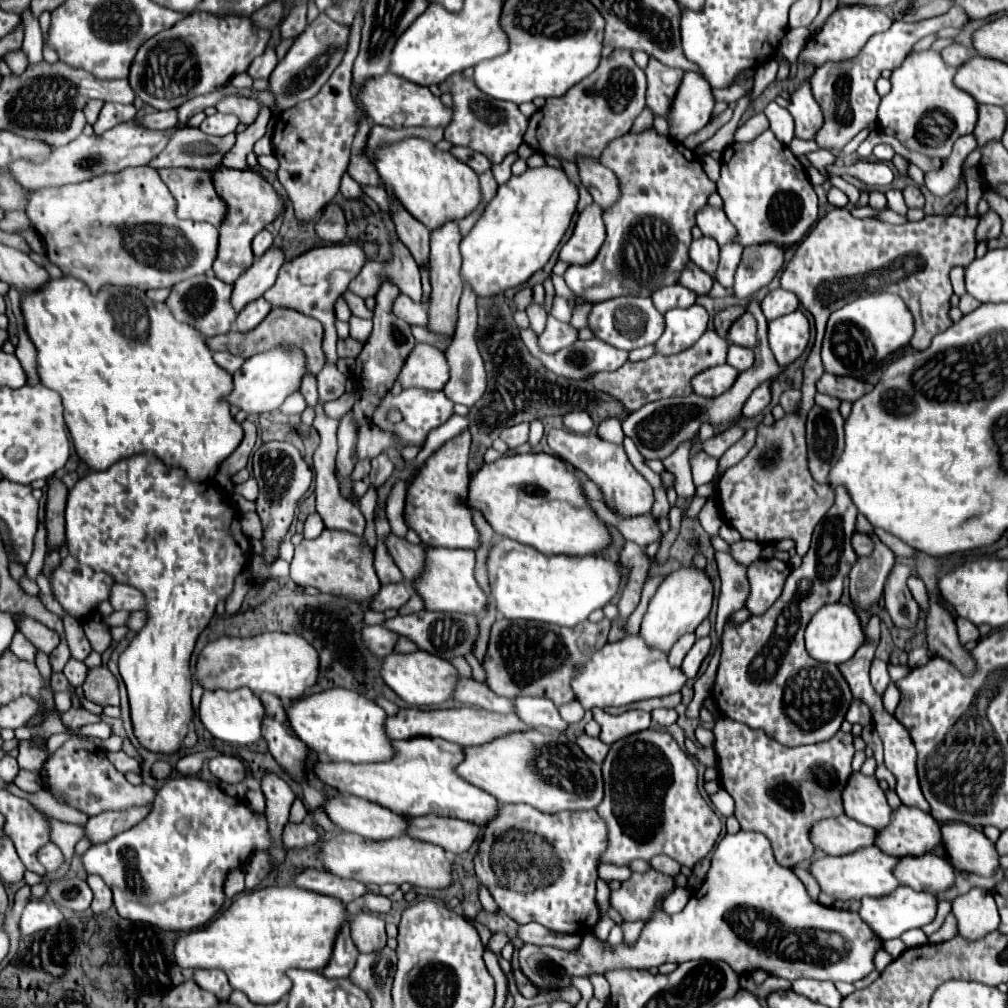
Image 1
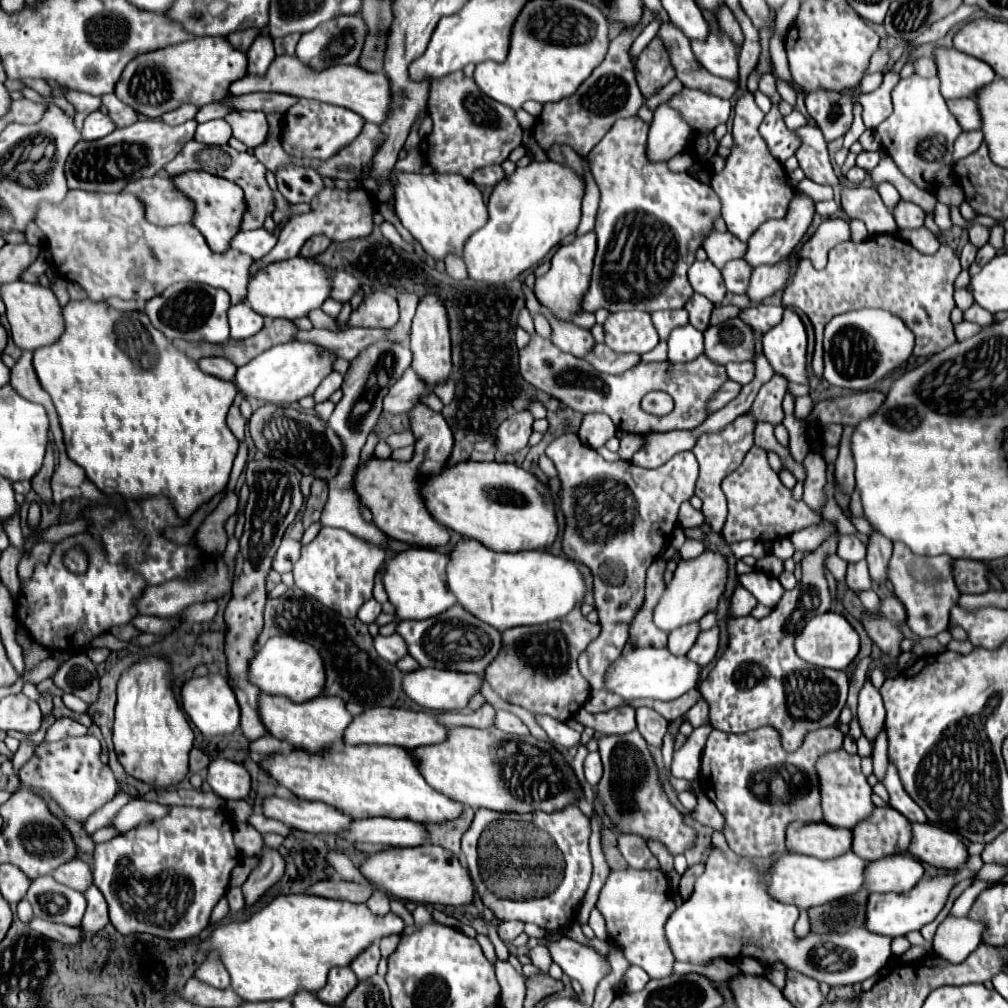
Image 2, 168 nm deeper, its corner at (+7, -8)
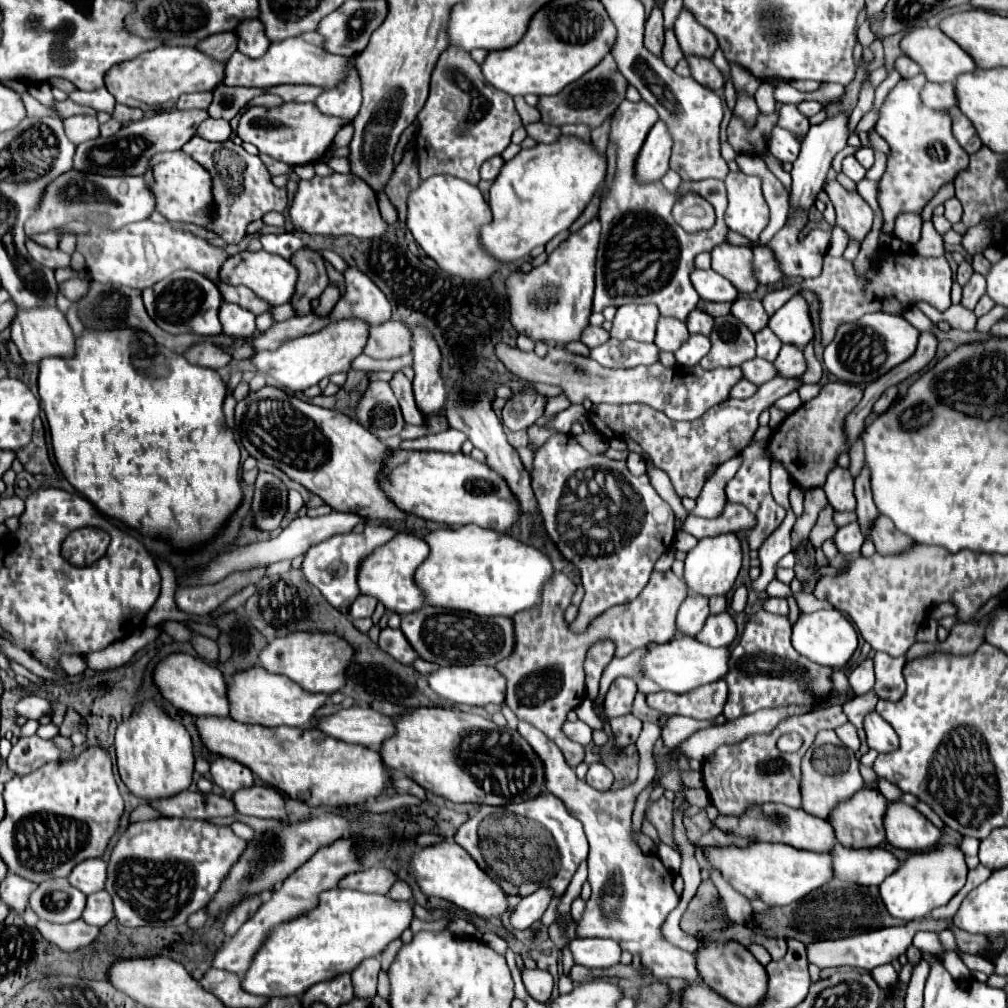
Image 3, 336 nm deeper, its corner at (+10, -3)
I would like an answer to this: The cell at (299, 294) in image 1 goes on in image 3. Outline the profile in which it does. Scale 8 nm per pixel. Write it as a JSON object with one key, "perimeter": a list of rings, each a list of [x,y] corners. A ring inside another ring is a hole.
{"perimeter":[[[240,251],[236,255],[230,255],[230,259],[220,267],[220,277],[228,281],[230,285],[244,285],[252,289],[260,299],[268,301],[272,307],[288,303],[294,295],[296,287],[296,269],[290,261],[276,257],[266,251]]]}

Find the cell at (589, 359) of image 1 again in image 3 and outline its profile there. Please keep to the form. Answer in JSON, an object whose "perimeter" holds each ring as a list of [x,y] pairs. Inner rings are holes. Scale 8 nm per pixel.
{"perimeter":[[[610,339],[604,345],[594,347],[590,357],[600,365],[612,369],[630,369],[638,365],[654,365],[660,361],[658,347],[654,343],[616,341],[616,339]]]}

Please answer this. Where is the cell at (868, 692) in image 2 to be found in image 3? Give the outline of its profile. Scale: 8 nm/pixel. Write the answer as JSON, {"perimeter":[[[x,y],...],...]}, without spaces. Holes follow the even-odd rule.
{"perimeter":[[[876,711],[866,717],[864,729],[866,729],[870,749],[876,749],[878,753],[892,753],[892,749],[896,749],[898,737],[894,729]]]}

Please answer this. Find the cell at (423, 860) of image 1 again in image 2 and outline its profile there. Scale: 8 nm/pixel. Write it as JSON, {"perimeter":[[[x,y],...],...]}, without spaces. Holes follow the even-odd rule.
{"perimeter":[[[435,844],[415,848],[385,848],[373,856],[367,856],[359,864],[359,872],[373,882],[375,888],[387,892],[389,896],[417,904],[463,906],[473,900],[473,884],[467,870],[449,850]]]}

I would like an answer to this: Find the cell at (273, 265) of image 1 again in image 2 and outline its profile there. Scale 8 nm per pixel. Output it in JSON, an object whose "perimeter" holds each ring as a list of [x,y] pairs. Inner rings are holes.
{"perimeter":[[[325,188],[317,198],[313,198],[311,202],[311,212],[309,214],[301,214],[301,216],[293,216],[285,222],[279,240],[275,244],[275,248],[263,256],[261,260],[255,260],[249,268],[249,276],[255,276],[255,272],[263,270],[265,266],[277,262],[277,260],[287,260],[299,254],[301,246],[307,242],[307,238],[315,236],[315,234],[327,234],[331,240],[335,242],[343,242],[343,240],[351,240],[351,238],[363,238],[369,236],[373,230],[373,212],[377,210],[377,202],[373,198],[373,194],[365,192],[365,190],[353,190],[353,192],[345,192],[345,190],[331,190]]]}

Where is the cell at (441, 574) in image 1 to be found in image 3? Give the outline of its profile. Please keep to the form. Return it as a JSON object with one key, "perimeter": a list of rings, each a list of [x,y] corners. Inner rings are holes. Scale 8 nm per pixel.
{"perimeter":[[[398,533],[386,545],[382,545],[380,549],[374,549],[364,561],[360,561],[360,569],[358,569],[360,593],[376,597],[386,609],[396,611],[400,615],[412,613],[424,607],[426,605],[424,593],[416,587],[416,583],[412,581],[412,575],[416,567],[428,557],[428,551],[430,549],[422,539],[408,533]]]}

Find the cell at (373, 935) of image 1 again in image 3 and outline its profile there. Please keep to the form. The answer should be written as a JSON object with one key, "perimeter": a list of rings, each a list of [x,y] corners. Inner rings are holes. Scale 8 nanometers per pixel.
{"perimeter":[[[372,957],[362,961],[352,971],[352,983],[354,983],[354,997],[374,997],[376,995],[376,983],[380,973],[380,959]]]}

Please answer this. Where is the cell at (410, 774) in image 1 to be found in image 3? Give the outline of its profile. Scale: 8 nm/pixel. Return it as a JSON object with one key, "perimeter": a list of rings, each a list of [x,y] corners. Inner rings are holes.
{"perimeter":[[[192,717],[200,741],[208,751],[240,761],[266,785],[284,791],[288,797],[310,807],[342,807],[364,803],[384,795],[388,779],[382,771],[382,757],[362,745],[350,745],[316,729],[264,729],[260,725],[244,725],[232,717]]]}

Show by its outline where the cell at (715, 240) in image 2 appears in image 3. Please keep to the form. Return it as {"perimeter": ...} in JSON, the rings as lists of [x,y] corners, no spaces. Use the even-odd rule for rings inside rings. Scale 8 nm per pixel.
{"perimeter":[[[718,245],[712,249],[712,269],[726,277],[740,293],[754,293],[760,285],[756,285],[756,277],[752,277],[752,249],[750,247],[738,247],[738,245]]]}

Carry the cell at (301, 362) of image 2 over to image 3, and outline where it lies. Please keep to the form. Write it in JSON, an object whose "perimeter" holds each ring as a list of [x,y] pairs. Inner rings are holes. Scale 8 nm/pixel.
{"perimeter":[[[348,317],[348,321],[332,321],[332,325],[328,325],[328,329],[320,329],[320,333],[310,333],[292,339],[282,347],[278,347],[276,351],[256,353],[252,363],[258,373],[276,381],[280,387],[298,393],[312,385],[318,385],[324,377],[330,377],[340,371],[348,371],[352,361],[364,351],[368,329],[370,325],[366,321],[356,321],[354,317]]]}

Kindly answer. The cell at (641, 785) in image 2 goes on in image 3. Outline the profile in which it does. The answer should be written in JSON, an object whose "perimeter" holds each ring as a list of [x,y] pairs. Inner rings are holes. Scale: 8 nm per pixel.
{"perimeter":[[[628,713],[628,717],[614,717],[610,721],[614,739],[618,747],[626,747],[628,743],[632,743],[634,739],[638,739],[640,731],[642,731],[642,721],[638,717],[634,717],[632,713]]]}

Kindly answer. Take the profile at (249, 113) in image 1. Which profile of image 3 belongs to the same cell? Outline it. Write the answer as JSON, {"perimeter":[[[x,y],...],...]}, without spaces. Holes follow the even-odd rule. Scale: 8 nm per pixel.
{"perimeter":[[[284,101],[278,107],[252,107],[248,109],[238,125],[238,137],[244,143],[252,143],[260,149],[260,153],[270,155],[276,161],[288,163],[292,167],[306,165],[312,161],[320,161],[332,145],[332,137],[350,121],[340,121],[340,117],[328,117],[318,113],[314,103],[296,103]]]}

